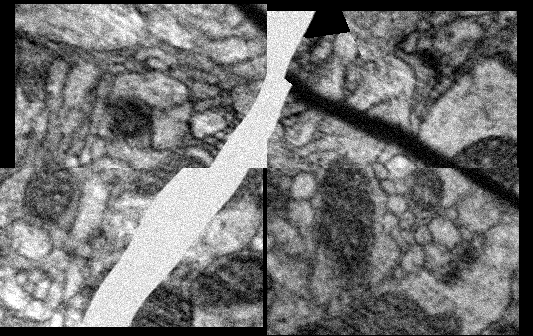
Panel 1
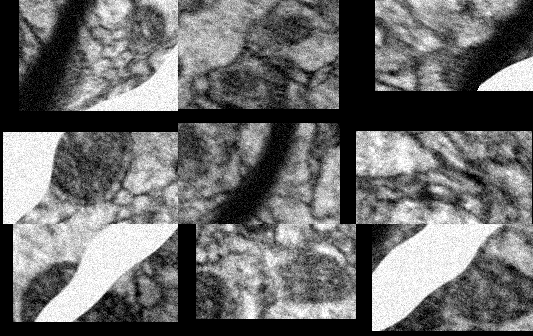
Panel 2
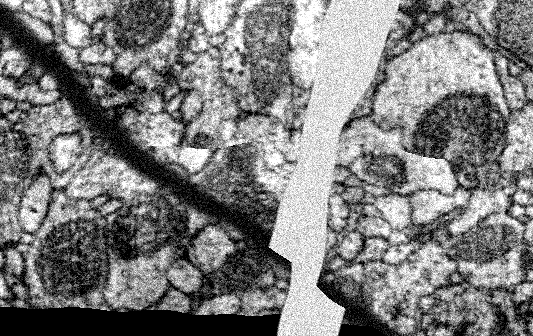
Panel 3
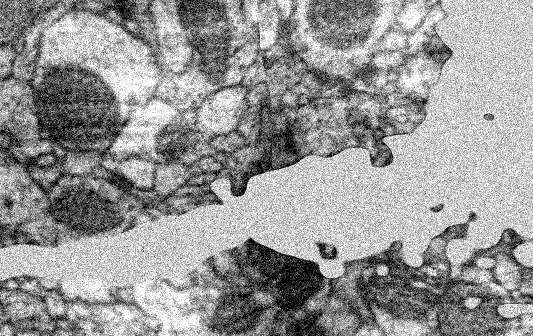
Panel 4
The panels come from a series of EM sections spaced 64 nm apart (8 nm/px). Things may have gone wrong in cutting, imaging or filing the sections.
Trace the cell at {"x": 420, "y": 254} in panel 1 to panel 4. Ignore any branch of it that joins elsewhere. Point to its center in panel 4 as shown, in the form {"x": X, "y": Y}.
{"x": 223, "y": 262}

